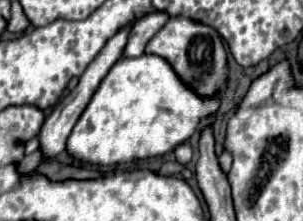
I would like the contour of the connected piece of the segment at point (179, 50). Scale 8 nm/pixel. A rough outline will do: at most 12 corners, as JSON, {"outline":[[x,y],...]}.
{"outline":[[168,23],[144,53],[166,59],[200,97],[228,81],[228,55],[212,27]]}

